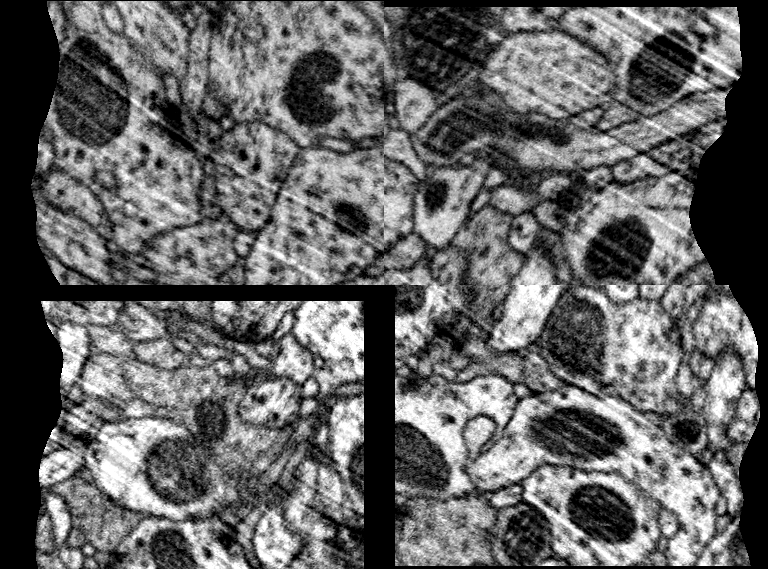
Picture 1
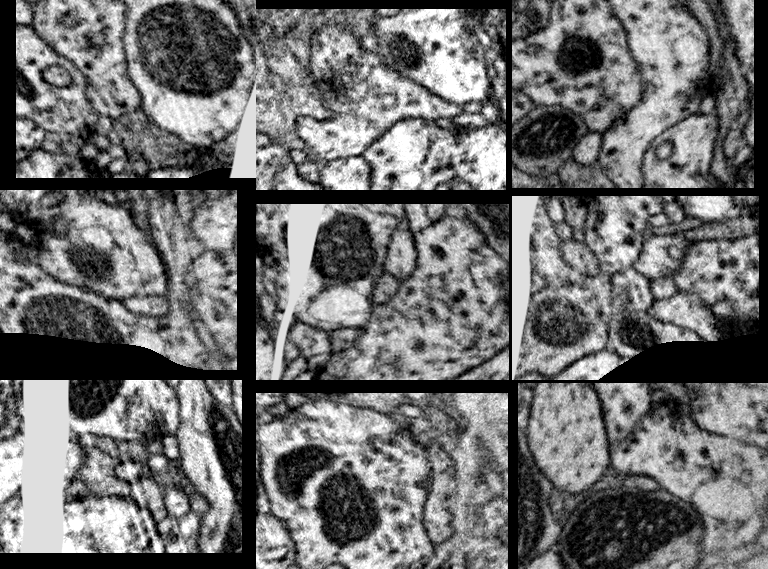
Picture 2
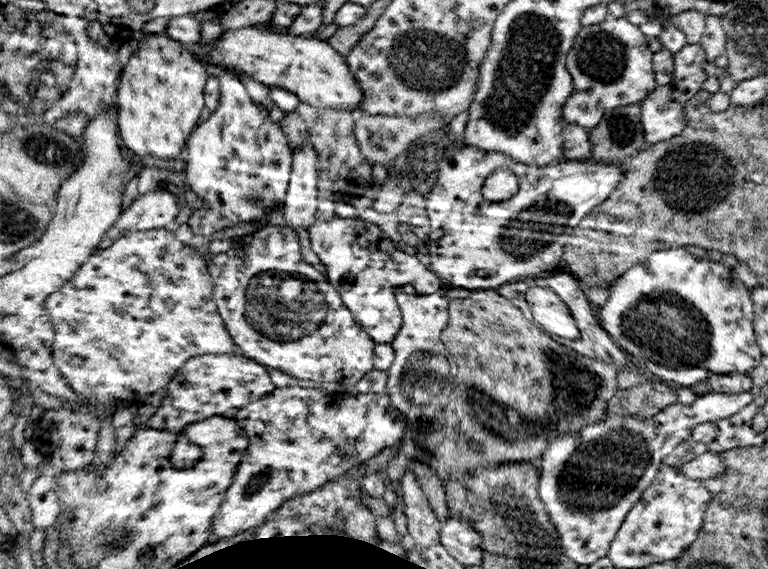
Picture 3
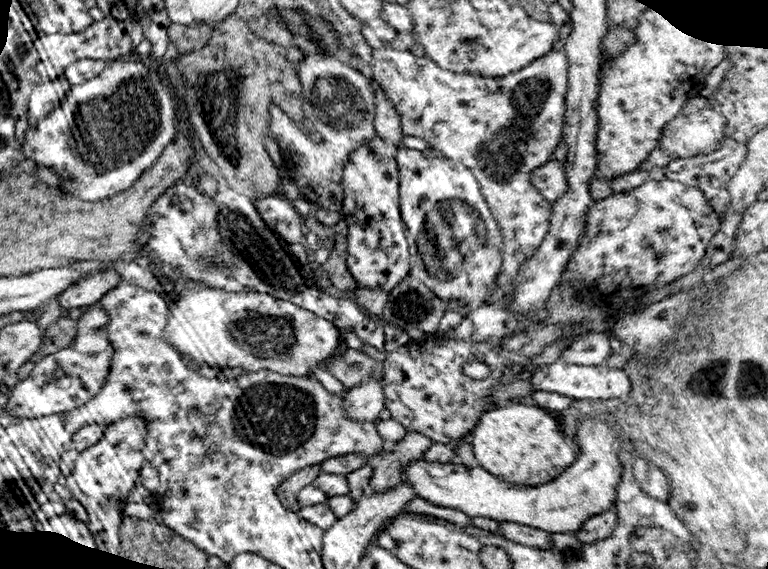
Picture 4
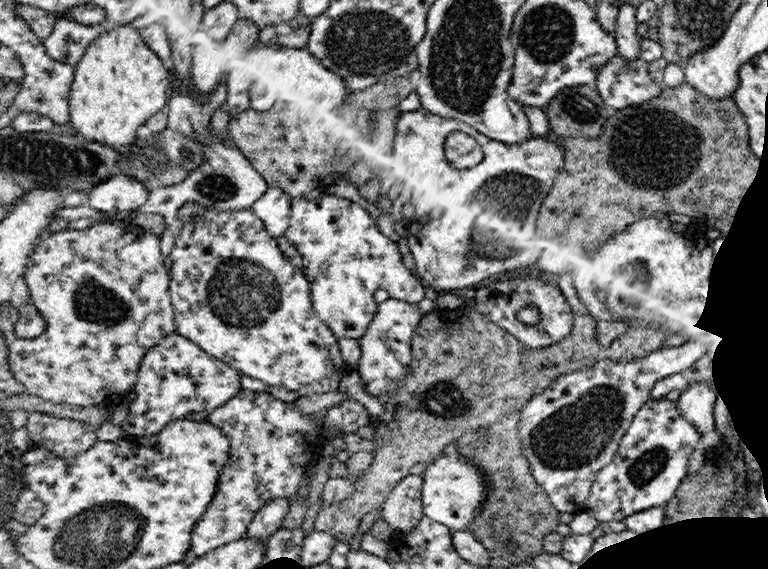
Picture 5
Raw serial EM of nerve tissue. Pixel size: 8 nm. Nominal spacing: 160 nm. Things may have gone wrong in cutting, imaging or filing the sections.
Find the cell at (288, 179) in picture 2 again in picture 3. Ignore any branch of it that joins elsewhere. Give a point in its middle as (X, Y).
(591, 488)

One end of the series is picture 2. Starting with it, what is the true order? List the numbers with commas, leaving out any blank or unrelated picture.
2, 1, 5, 3, 4

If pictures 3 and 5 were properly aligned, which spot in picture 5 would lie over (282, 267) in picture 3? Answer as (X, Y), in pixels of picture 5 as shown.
(250, 255)

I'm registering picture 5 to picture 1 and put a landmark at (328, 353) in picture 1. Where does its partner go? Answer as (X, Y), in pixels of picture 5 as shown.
(367, 288)

